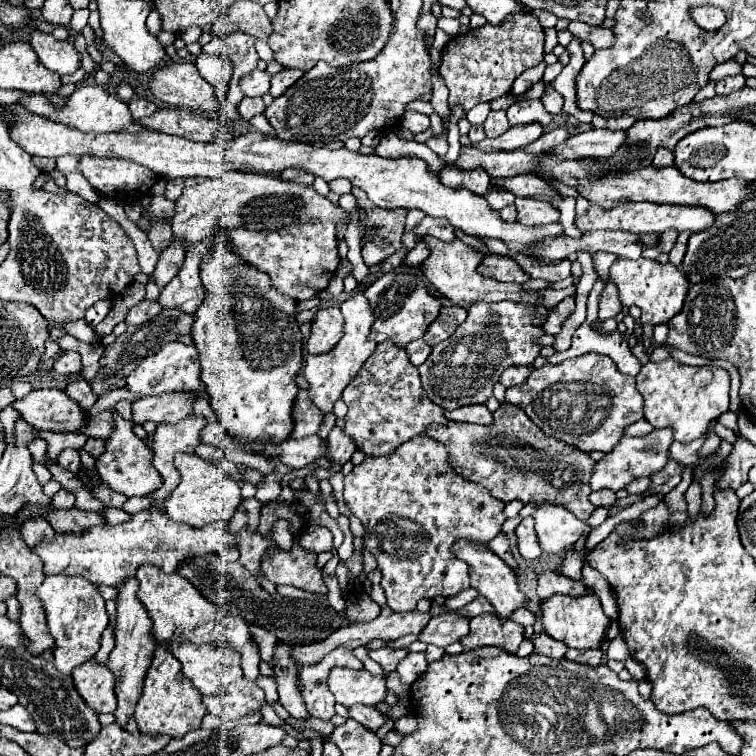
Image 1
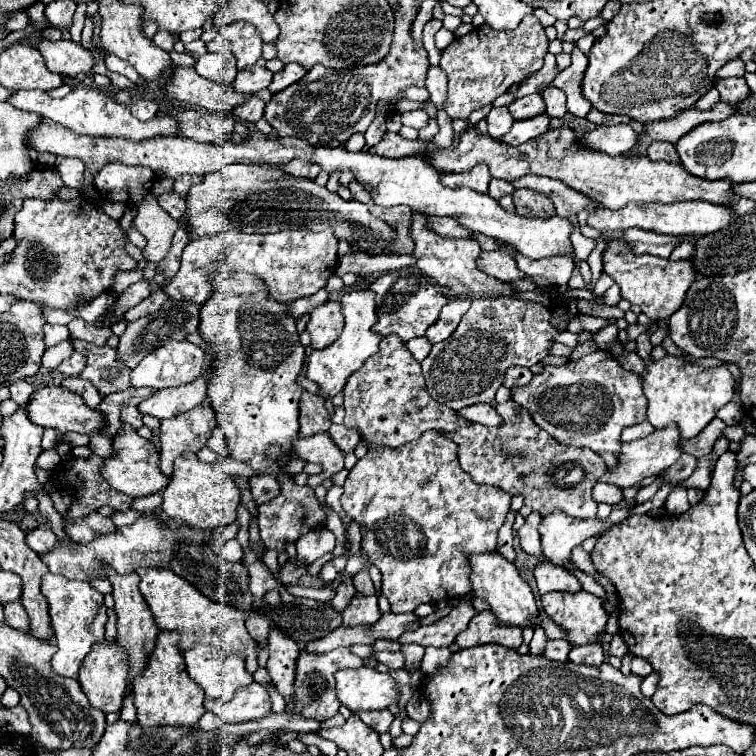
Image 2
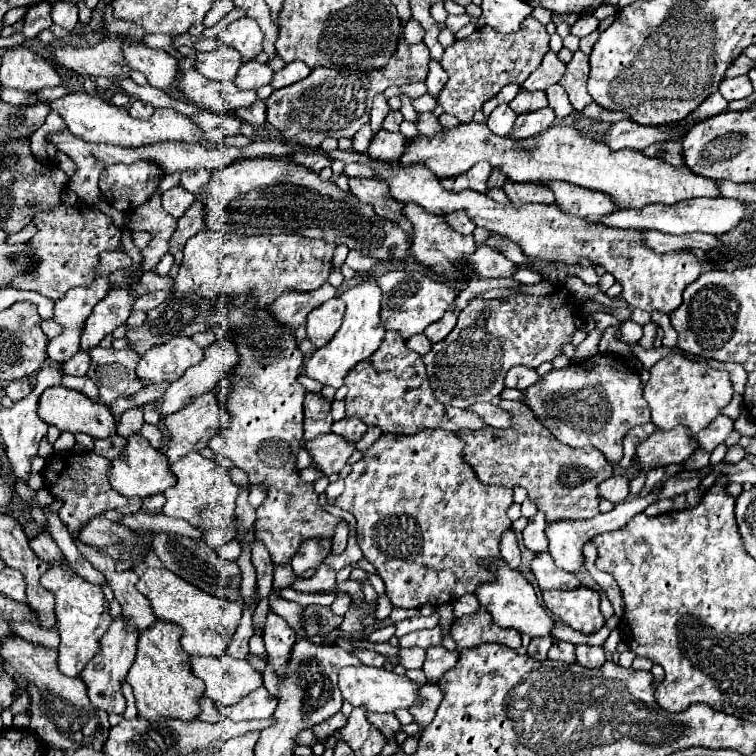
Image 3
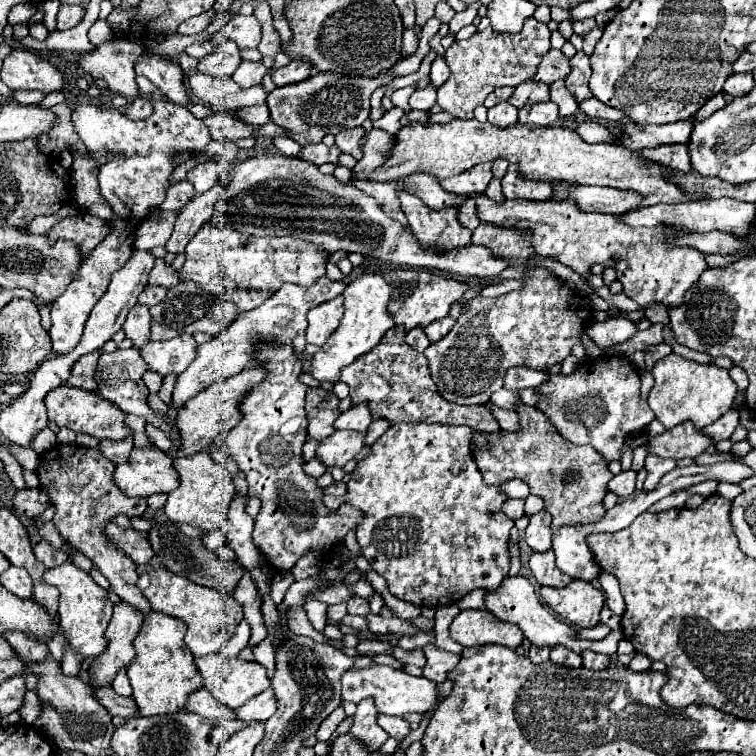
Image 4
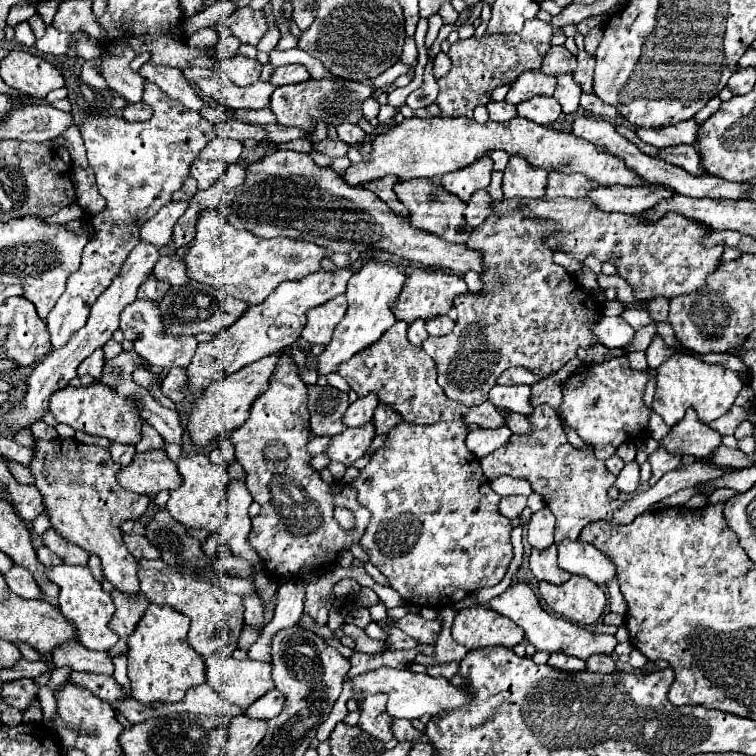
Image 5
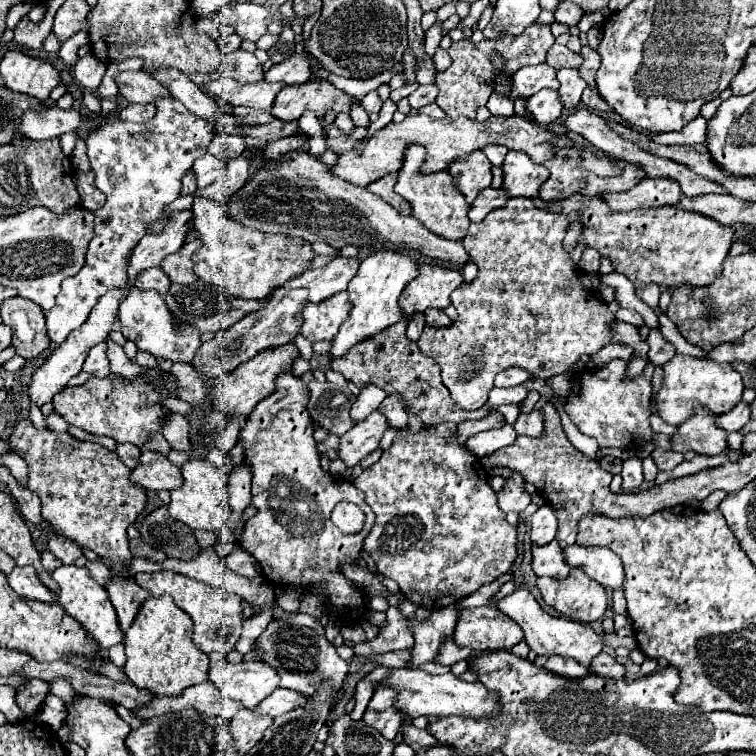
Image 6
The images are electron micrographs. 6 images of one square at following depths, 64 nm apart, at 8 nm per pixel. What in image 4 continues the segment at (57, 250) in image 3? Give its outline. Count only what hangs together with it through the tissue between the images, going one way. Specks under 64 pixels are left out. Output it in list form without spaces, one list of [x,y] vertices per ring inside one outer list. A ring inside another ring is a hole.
[[[86,212],[60,220],[48,232],[50,240],[58,240],[58,238],[74,240],[80,246],[82,256],[86,256],[96,244],[100,244],[100,240],[104,240],[106,234],[108,234],[108,226],[104,224],[104,220],[96,216],[88,216]]]

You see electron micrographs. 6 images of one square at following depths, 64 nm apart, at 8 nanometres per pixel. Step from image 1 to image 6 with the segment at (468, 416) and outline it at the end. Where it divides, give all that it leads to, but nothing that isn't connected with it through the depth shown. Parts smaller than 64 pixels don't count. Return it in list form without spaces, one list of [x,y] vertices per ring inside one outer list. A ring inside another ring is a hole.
[[[532,410],[530,414],[520,414],[514,424],[514,430],[524,436],[540,438],[544,434],[544,414],[540,410]]]

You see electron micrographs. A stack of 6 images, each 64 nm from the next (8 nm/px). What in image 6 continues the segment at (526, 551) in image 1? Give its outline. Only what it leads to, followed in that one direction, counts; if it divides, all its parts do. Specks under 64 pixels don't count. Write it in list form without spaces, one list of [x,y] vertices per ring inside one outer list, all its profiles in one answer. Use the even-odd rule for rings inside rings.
[[[540,506],[538,512],[532,514],[530,518],[530,538],[534,544],[548,544],[554,540],[558,530],[558,522],[556,522],[556,514],[552,512],[550,506]]]

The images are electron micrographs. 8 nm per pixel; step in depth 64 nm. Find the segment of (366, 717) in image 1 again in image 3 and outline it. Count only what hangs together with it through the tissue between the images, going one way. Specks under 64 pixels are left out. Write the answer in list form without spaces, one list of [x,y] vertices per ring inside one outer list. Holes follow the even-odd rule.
[[[370,712],[370,714],[368,714],[368,720],[370,720],[380,732],[384,732],[386,738],[394,738],[396,732],[402,730],[402,724],[400,724],[400,720],[396,718],[396,714],[374,714],[374,712]]]

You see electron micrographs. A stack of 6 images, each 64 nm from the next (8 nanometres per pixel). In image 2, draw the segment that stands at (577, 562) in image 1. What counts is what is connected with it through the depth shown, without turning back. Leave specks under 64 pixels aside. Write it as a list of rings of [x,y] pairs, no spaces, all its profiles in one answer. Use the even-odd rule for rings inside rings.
[[[573,566],[573,574],[578,578],[579,582],[582,584],[582,589],[586,592],[592,593],[602,599],[603,605],[605,602],[605,591],[600,584],[598,584],[593,577],[585,574],[579,570],[576,566]]]

